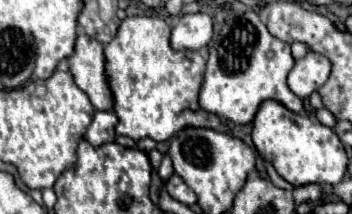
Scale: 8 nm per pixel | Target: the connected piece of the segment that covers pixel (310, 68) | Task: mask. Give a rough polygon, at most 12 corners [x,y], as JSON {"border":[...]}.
{"border":[[308,52],[294,62],[288,88],[302,100],[330,76],[330,60]]}

